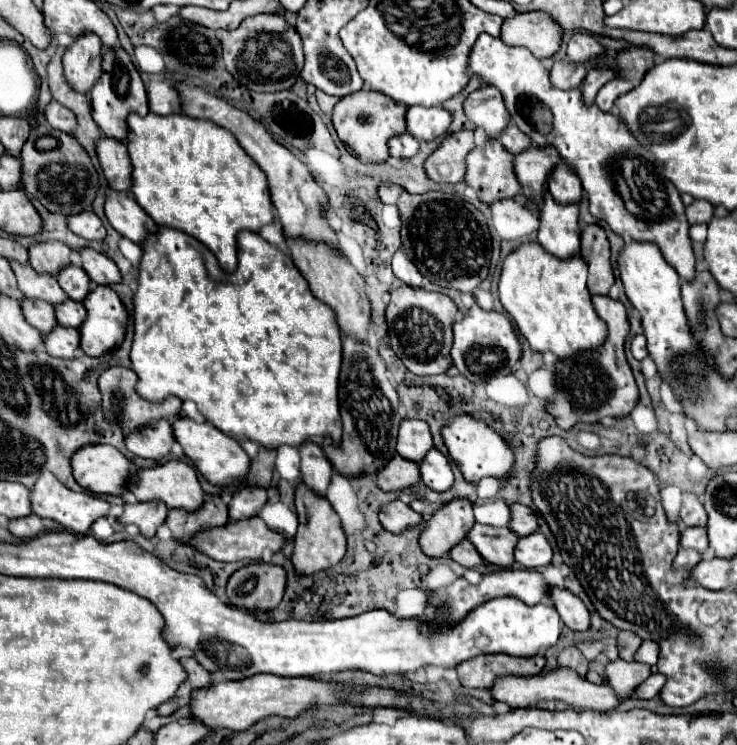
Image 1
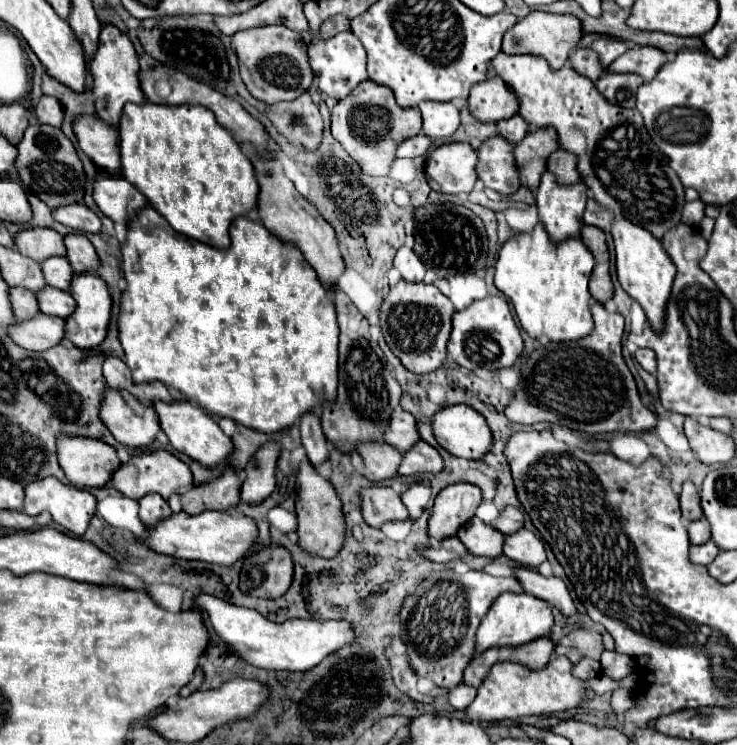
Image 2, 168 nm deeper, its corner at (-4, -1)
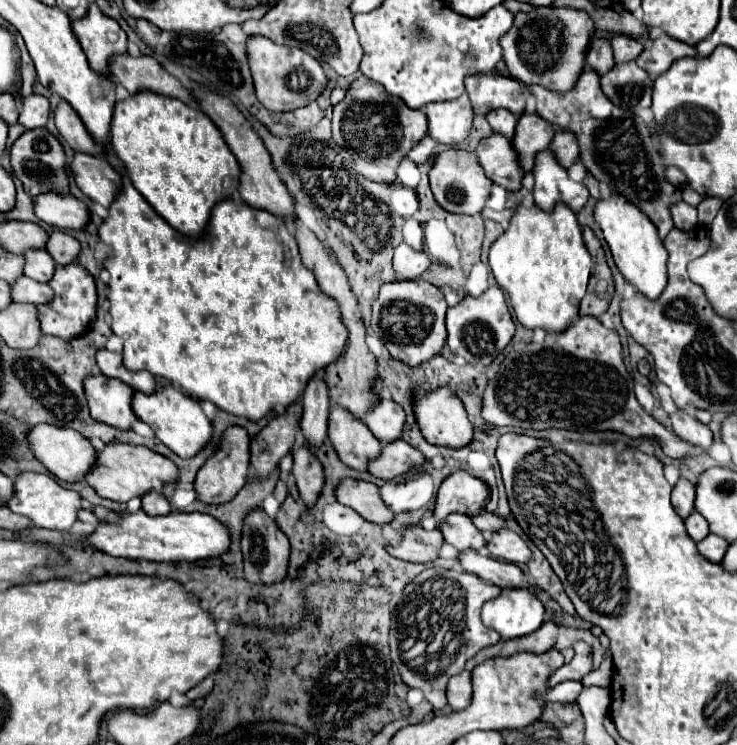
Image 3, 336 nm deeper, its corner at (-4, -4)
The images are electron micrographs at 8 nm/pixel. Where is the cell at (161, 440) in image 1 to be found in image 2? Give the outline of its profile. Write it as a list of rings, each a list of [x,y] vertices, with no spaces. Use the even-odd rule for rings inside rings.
[[[105,387],[101,419],[113,437],[129,447],[149,445],[161,431],[157,413],[151,407],[137,403],[129,391],[109,391],[109,387]]]

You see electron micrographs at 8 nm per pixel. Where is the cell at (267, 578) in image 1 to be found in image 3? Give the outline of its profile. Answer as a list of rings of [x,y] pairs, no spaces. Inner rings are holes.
[[[255,510],[245,518],[243,536],[241,536],[241,552],[243,552],[243,574],[251,584],[273,584],[281,582],[287,576],[289,568],[289,540],[277,528],[277,524],[265,516],[263,510]]]

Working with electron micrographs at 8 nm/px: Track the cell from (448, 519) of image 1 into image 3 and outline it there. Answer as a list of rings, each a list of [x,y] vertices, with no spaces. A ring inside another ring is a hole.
[[[457,470],[449,474],[437,492],[437,504],[433,516],[437,524],[443,524],[449,514],[475,516],[485,510],[489,502],[489,488],[483,480],[471,476],[469,472]]]

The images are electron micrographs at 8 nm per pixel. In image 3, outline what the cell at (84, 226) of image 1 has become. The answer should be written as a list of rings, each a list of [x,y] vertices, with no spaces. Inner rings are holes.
[[[71,194],[37,196],[35,214],[43,222],[57,228],[65,228],[65,230],[81,230],[89,222],[87,206]]]

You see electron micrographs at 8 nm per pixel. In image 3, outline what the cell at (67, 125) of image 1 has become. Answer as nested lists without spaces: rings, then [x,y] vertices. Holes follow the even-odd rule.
[[[31,94],[23,100],[23,108],[19,114],[19,124],[25,128],[45,128],[49,120],[49,100],[39,94]]]

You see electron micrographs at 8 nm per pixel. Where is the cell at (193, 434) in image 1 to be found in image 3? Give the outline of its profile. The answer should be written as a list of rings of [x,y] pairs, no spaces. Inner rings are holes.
[[[165,386],[163,390],[157,390],[157,394],[149,394],[149,396],[135,392],[133,408],[135,414],[155,430],[155,436],[181,458],[197,456],[213,438],[213,426],[205,416],[201,404],[185,396],[175,386]]]

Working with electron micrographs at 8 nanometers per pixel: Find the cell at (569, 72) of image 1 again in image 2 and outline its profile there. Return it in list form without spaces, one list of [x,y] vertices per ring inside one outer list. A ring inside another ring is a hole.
[[[581,47],[581,49],[575,49],[569,57],[569,63],[573,65],[575,71],[579,71],[581,75],[589,77],[591,81],[597,81],[601,77],[601,73],[605,69],[601,69],[601,61],[597,59],[597,53],[589,47]]]

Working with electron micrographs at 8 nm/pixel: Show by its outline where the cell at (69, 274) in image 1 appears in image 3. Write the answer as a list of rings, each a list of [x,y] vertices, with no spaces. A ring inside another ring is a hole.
[[[29,250],[29,254],[25,254],[27,262],[25,262],[25,276],[41,282],[41,284],[49,284],[49,280],[55,274],[57,264],[53,262],[53,258],[49,258],[47,250]]]

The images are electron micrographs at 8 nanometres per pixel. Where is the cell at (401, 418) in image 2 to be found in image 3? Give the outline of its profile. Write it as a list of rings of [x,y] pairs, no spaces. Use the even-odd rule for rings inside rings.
[[[381,400],[381,406],[377,406],[377,410],[369,414],[369,418],[365,418],[365,424],[383,444],[389,444],[401,438],[405,426],[405,412],[397,402]]]

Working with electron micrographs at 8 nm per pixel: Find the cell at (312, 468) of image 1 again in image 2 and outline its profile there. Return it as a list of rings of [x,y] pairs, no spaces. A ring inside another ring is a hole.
[[[307,413],[305,417],[299,419],[299,431],[301,431],[301,441],[307,451],[307,457],[313,465],[319,465],[327,461],[329,457],[329,445],[327,439],[321,431],[321,421],[317,413]]]

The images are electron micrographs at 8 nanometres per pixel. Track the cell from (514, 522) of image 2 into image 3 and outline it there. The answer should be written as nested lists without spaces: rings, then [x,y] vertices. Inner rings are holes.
[[[481,512],[479,516],[473,516],[473,524],[485,534],[493,534],[493,532],[505,528],[505,518],[491,514],[491,512]]]

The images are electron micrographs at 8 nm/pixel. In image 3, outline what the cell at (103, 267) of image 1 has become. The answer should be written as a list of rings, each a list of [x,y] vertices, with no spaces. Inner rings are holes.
[[[53,232],[49,238],[49,246],[47,252],[51,254],[51,258],[59,264],[59,266],[67,266],[73,264],[79,258],[81,252],[81,244],[77,238],[73,238],[71,234],[65,232]]]

